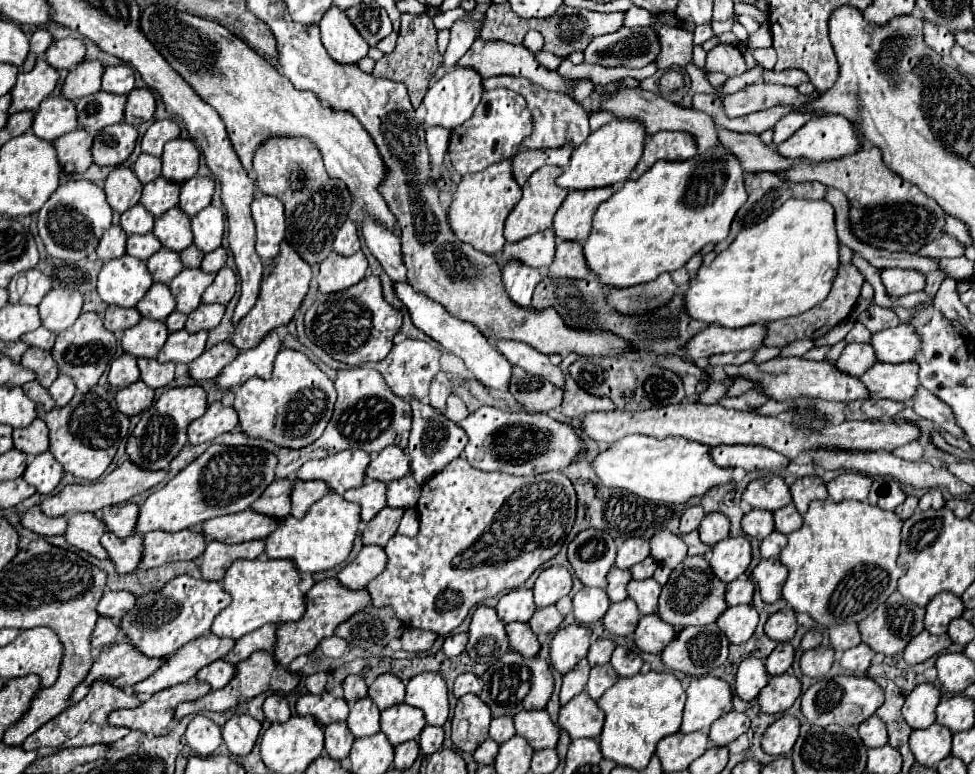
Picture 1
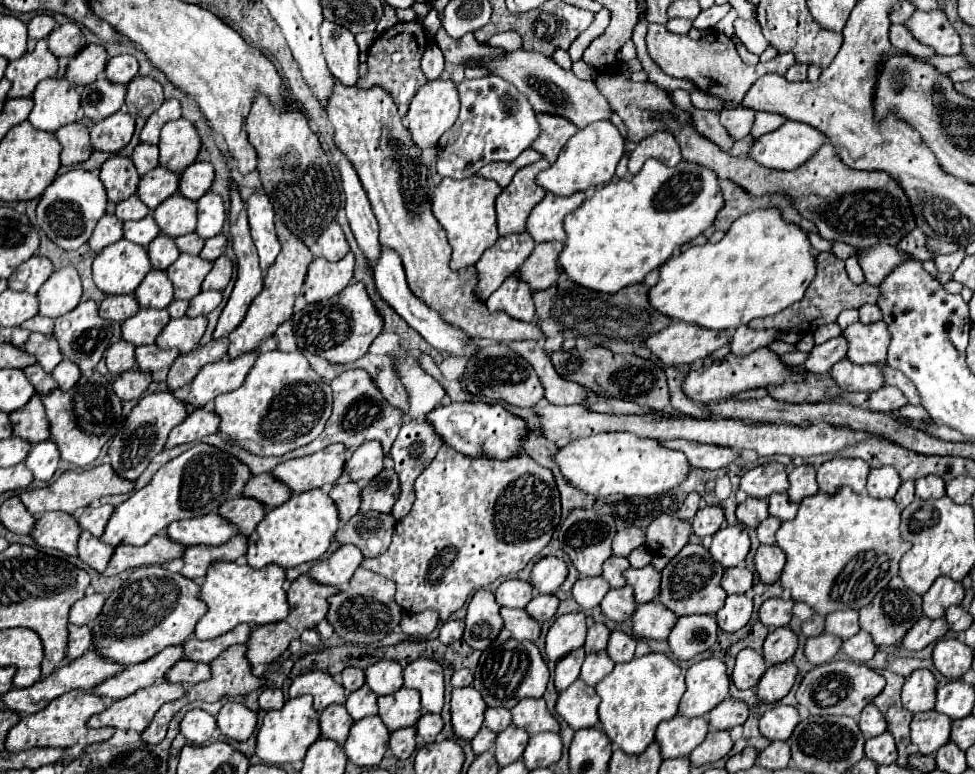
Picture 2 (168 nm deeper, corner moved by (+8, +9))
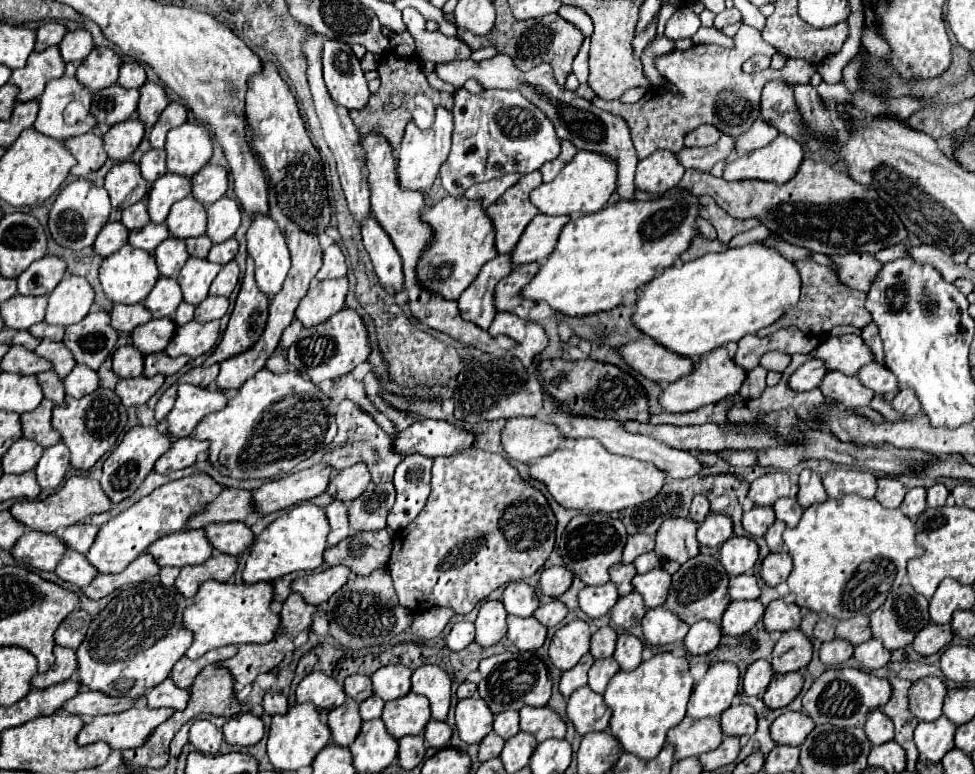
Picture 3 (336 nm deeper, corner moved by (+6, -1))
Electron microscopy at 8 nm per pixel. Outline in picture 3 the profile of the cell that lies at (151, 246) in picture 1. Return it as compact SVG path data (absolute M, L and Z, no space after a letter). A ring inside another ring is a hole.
M149 223L143 229L135 229L129 233L129 245L143 249L147 253L153 253L157 249L157 245L161 241L165 241L167 237L169 237L169 231L167 231L165 223L161 223L161 225Z

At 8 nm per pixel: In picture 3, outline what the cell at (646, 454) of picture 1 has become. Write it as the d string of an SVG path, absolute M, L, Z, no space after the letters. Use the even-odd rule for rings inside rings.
M575 439L575 443L533 461L529 473L533 479L543 481L563 507L605 513L651 501L669 479L667 471L657 469L653 463L609 453L597 439Z

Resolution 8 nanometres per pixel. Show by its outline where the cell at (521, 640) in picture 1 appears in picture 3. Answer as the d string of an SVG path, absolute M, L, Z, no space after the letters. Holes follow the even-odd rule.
M507 615L507 637L519 651L537 651L547 635L547 629L535 617Z

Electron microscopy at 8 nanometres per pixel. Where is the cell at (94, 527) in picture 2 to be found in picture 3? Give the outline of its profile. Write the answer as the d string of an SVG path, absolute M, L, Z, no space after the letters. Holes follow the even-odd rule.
M77 523L77 525L71 525L65 531L61 531L61 539L67 543L67 547L71 547L79 553L87 553L91 549L97 533L99 533L97 525Z

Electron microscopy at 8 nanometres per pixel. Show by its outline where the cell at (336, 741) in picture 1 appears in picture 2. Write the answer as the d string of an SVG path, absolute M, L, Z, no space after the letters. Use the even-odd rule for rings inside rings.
M329 705L325 711L321 711L319 723L321 723L321 737L333 739L339 745L343 745L353 725L353 719L349 717L345 705Z

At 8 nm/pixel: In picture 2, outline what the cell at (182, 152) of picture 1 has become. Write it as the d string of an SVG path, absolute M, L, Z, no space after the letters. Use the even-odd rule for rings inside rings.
M177 119L177 121L167 121L161 129L161 141L159 141L159 165L183 173L195 159L201 149L201 137L187 119Z

